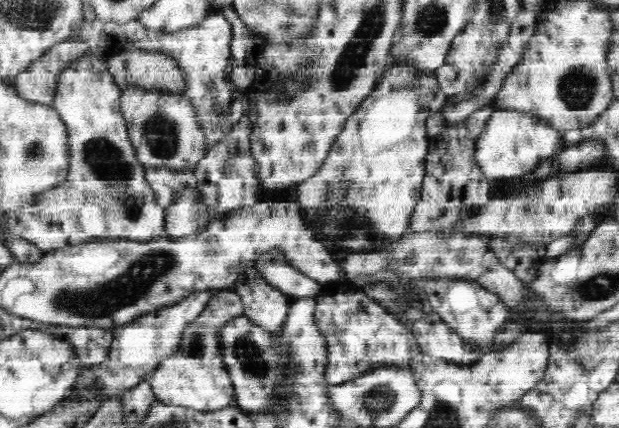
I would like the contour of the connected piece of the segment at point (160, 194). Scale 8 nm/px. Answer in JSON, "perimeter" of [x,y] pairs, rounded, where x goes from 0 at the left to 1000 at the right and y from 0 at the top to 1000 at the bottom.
{"perimeter":[[[236,393],[234,416],[263,486],[283,474],[289,451],[304,437],[317,437],[317,416],[309,400],[281,400],[279,393]]]}

